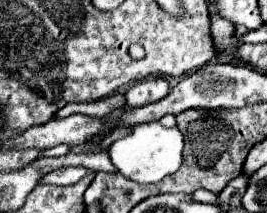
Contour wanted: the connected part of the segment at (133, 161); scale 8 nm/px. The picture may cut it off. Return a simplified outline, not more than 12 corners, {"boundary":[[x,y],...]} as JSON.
{"boundary":[[135,125],[109,149],[113,167],[149,185],[181,167],[183,135]]}

